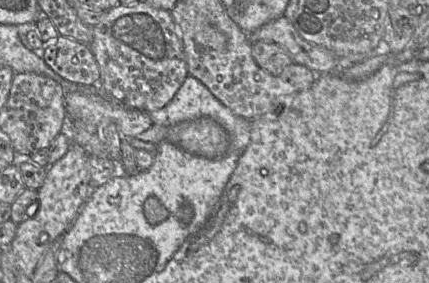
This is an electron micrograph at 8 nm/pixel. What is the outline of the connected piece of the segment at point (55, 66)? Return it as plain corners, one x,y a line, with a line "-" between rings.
59,35
50,43
45,43
44,56
46,64
69,83
94,87
99,84
100,71
90,47
72,38

